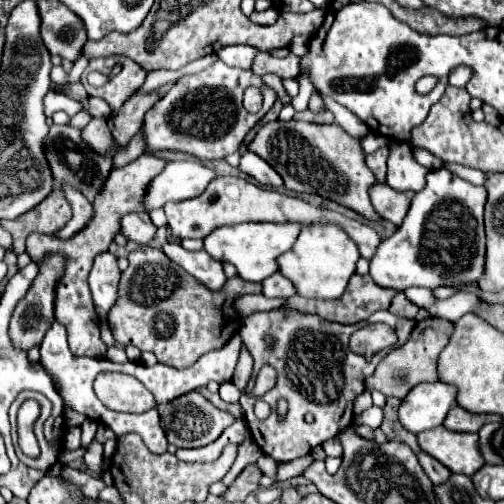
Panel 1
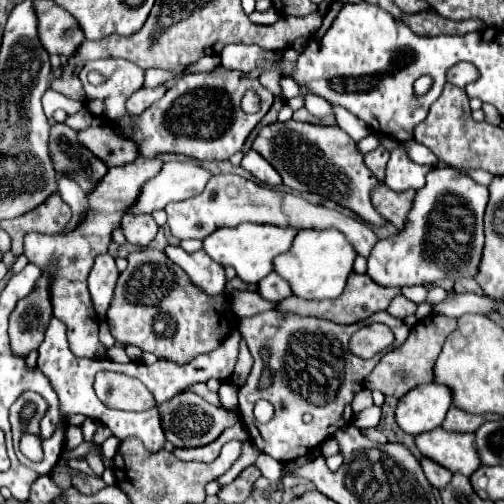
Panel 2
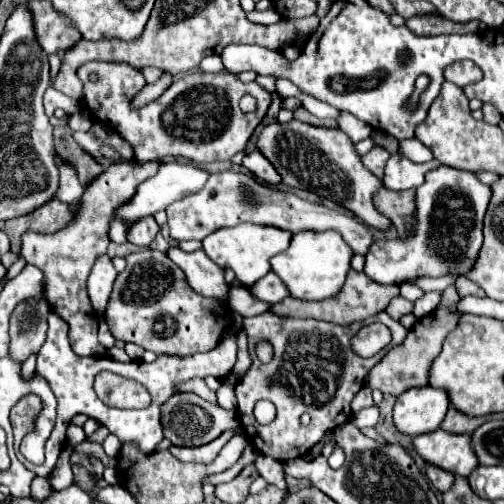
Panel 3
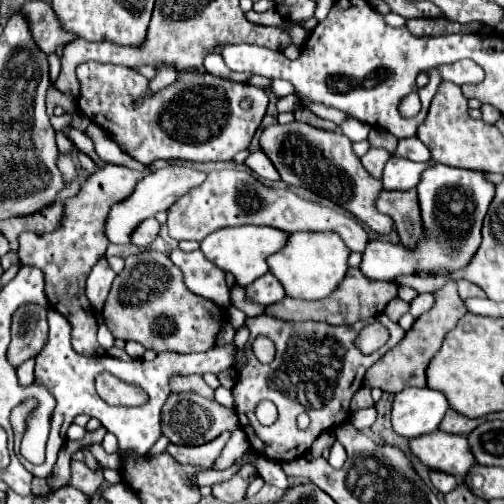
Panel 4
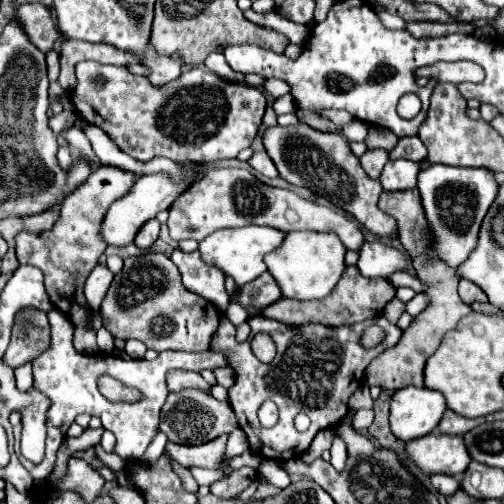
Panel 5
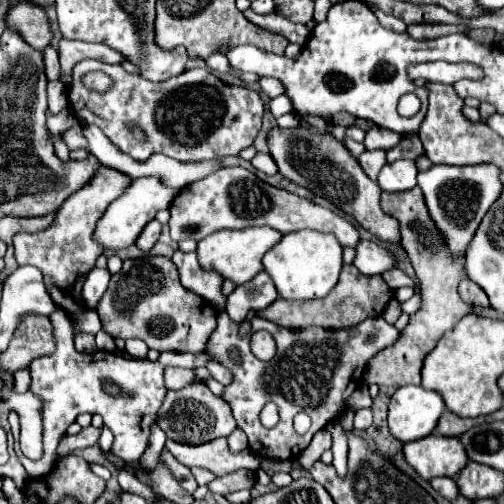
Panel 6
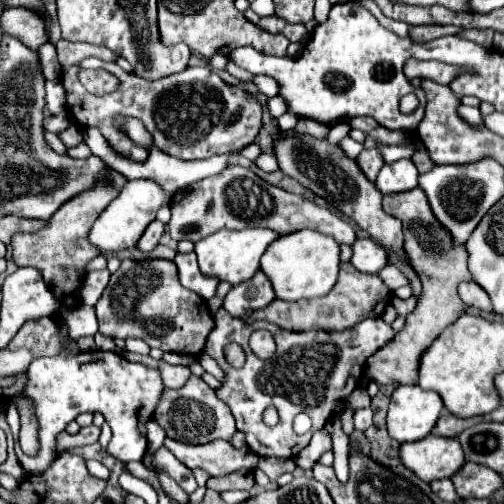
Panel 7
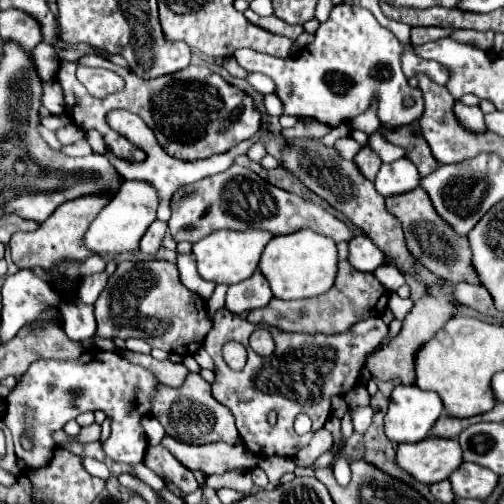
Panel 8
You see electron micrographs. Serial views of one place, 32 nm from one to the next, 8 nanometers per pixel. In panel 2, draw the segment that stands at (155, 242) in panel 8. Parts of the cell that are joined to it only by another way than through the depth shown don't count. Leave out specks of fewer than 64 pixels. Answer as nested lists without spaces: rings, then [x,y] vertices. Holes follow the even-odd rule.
[[[150,214],[136,216],[136,218],[124,216],[122,228],[124,228],[126,240],[130,244],[138,244],[138,246],[148,246],[158,232],[158,224],[154,222],[154,218]]]

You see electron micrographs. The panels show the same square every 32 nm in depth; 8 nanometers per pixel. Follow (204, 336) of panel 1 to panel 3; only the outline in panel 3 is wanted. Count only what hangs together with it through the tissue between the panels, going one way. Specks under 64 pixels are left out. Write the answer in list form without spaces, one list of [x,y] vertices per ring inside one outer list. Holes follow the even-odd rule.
[[[146,248],[126,258],[126,268],[114,282],[104,320],[116,340],[134,342],[154,354],[188,356],[216,348],[220,336],[232,324],[232,312],[218,300],[192,292],[184,272],[164,252]]]

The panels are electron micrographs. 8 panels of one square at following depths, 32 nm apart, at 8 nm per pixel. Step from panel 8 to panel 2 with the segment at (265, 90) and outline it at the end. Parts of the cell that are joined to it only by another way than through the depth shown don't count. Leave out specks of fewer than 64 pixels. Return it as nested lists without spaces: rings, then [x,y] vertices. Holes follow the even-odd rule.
[[[280,78],[280,88],[282,88],[284,98],[294,98],[294,96],[300,94],[298,84],[294,80],[290,80],[290,78]]]

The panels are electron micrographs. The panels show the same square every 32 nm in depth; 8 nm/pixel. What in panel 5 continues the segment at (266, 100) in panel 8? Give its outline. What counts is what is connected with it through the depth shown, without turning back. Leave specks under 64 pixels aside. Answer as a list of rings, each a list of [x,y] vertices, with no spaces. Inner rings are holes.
[[[286,94],[286,96],[276,98],[276,100],[274,100],[274,104],[272,104],[272,108],[274,108],[276,116],[286,114],[286,112],[294,112],[294,104],[292,104],[292,98],[290,98],[288,94]]]

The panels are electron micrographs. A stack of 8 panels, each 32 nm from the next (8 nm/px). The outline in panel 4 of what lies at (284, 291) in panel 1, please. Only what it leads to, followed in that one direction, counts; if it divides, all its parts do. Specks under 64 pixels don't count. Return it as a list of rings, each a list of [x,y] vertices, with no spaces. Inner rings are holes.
[[[266,272],[264,276],[260,276],[252,284],[248,284],[244,290],[246,290],[246,298],[250,302],[262,304],[262,306],[276,304],[278,300],[282,300],[286,296],[284,290],[280,288],[280,282],[270,272]]]

